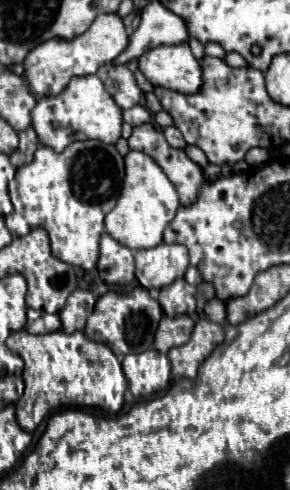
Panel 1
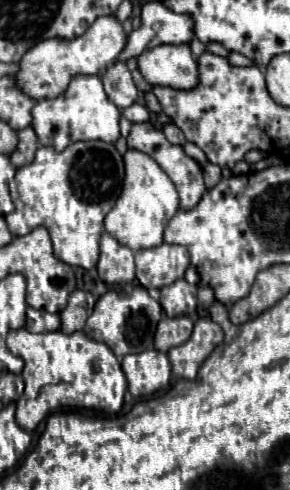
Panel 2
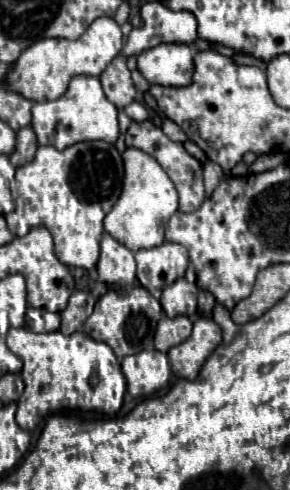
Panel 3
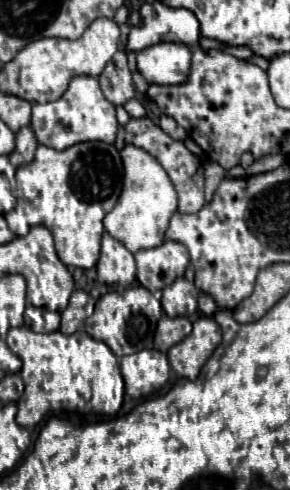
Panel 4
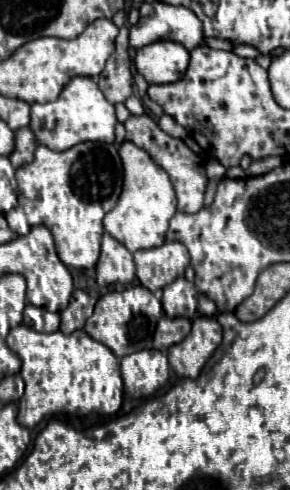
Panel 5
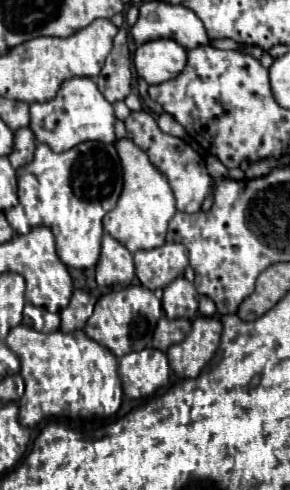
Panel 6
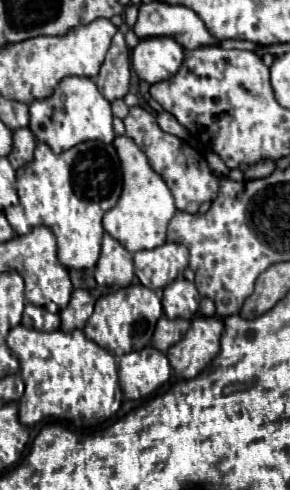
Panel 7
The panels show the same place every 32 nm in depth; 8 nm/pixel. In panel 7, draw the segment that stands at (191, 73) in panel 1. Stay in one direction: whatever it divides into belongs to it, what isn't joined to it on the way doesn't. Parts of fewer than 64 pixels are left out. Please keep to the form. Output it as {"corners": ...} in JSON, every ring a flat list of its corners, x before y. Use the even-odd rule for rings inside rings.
{"corners":[[168,36,144,38,132,50,132,68,148,84,156,84,176,74,184,58,182,46]]}

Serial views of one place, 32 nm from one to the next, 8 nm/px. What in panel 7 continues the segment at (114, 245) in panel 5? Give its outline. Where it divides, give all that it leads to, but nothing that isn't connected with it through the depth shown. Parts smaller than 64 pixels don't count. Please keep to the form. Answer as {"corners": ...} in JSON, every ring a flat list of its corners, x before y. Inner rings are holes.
{"corners":[[104,234,102,252,94,270,94,278,100,286,112,286,112,284,128,286,134,278,132,254,110,234]]}

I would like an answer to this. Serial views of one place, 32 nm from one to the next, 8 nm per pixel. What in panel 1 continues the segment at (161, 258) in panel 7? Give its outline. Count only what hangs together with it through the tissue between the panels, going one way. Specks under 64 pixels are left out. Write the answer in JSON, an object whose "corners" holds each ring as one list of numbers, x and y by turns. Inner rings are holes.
{"corners":[[158,244,148,250,136,250,136,278,150,288,164,288,182,278,188,268,188,250,180,244]]}

